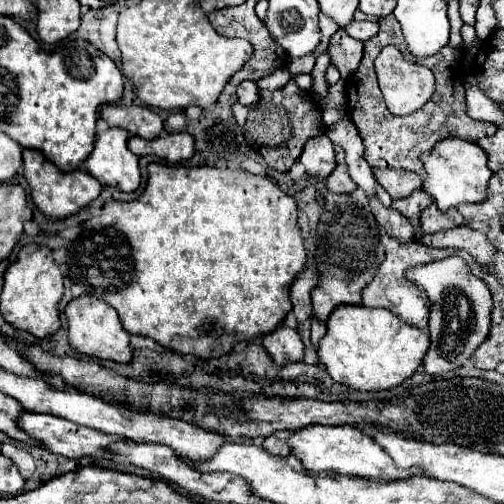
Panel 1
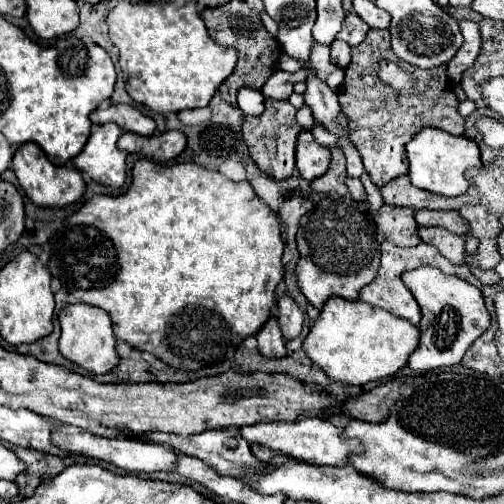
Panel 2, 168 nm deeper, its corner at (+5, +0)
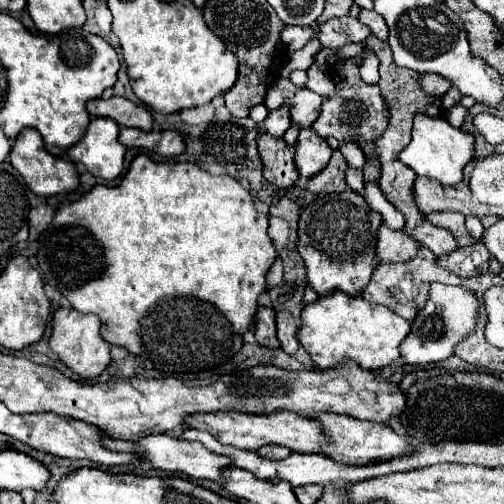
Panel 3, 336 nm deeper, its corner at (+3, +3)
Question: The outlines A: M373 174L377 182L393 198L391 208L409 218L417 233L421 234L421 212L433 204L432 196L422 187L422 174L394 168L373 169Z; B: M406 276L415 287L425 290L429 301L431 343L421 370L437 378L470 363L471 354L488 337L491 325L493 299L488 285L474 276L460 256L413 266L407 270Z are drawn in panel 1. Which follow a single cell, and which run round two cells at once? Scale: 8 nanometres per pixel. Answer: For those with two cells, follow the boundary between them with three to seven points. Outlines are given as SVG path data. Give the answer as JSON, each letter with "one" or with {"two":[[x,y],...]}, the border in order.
{"A":{"two":[[421,187],[417,187],[408,194],[393,200]]},"B":"one"}

